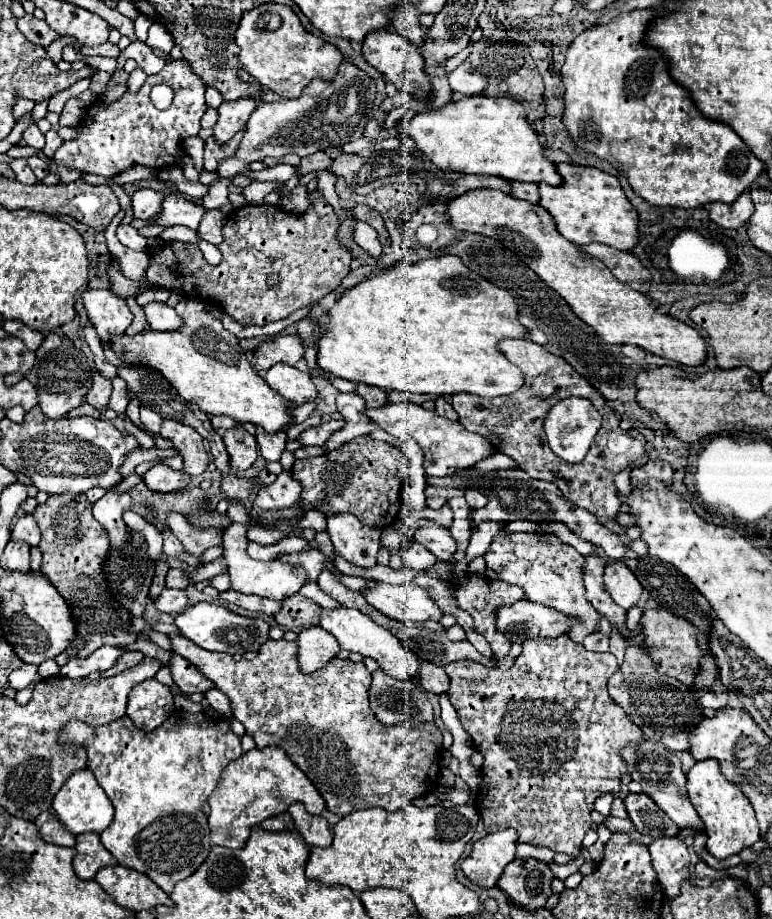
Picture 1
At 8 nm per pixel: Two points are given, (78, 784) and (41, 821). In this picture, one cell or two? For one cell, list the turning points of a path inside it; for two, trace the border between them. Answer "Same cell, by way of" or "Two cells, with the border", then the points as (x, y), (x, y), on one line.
Two cells, with the border (51, 810), (54, 814), (56, 814), (56, 816), (58, 816), (58, 818), (61, 820), (61, 823), (74, 836), (76, 836)

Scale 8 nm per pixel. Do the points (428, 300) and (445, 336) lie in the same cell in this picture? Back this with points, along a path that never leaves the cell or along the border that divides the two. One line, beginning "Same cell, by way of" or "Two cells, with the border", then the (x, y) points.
Same cell, by way of (441, 335)

